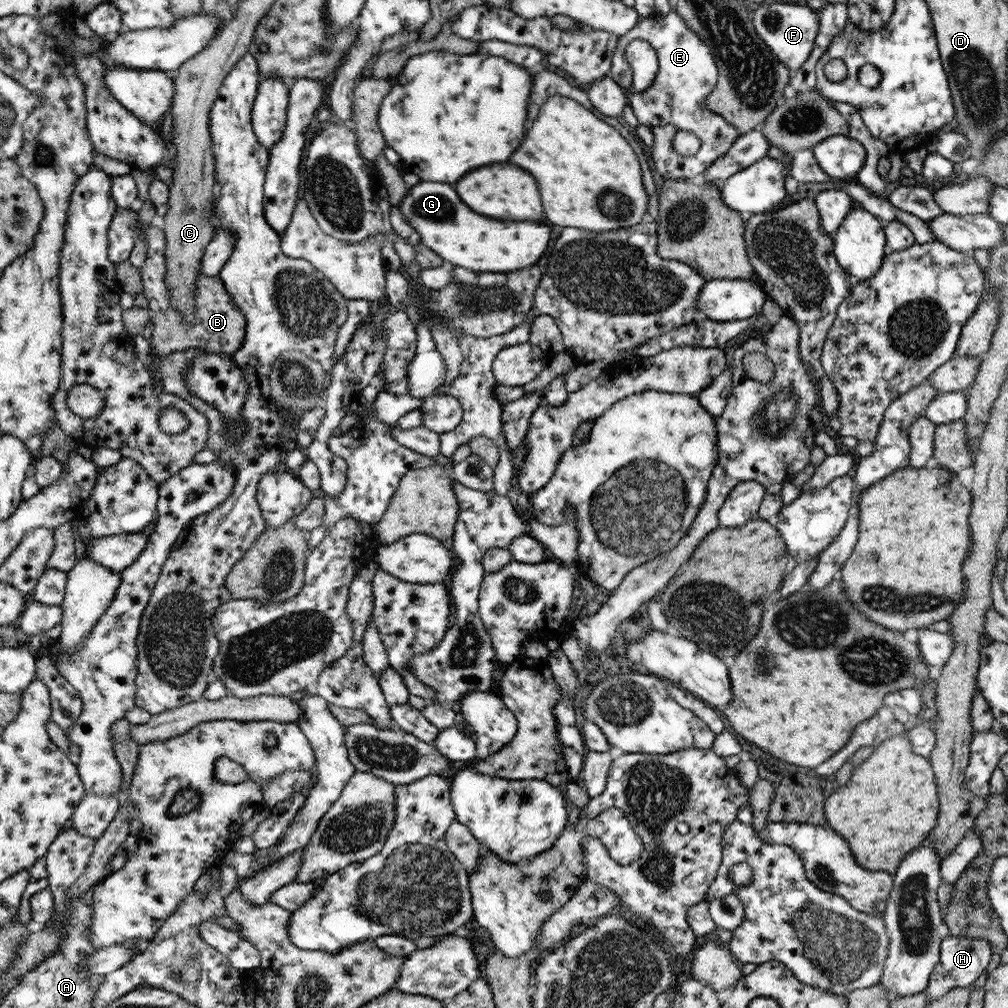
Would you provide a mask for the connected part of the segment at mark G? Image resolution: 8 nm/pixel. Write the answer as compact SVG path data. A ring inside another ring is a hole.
M422 181L409 188L407 195L398 204L402 216L421 236L421 242L440 256L445 265L449 267L461 267L480 274L508 273L537 265L538 258L546 252L552 230L548 226L542 226L538 222L498 222L488 216L472 212L456 194L456 190L450 184L442 182Z

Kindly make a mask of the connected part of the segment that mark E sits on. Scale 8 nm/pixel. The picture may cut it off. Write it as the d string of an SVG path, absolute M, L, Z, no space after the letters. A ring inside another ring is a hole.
M673 9L668 14L652 14L640 18L634 28L619 36L610 77L627 90L627 99L639 124L648 126L652 131L654 168L665 180L699 180L717 158L729 152L732 143L739 137L736 126L708 110L704 104L705 98L716 87L718 76L718 67L711 50L686 26L684 19ZM637 39L651 44L659 60L659 69L653 83L644 92L636 92L633 89L633 70L625 59L626 47ZM681 130L693 132L701 140L699 151L694 156L680 156L674 150L673 138L676 132Z

